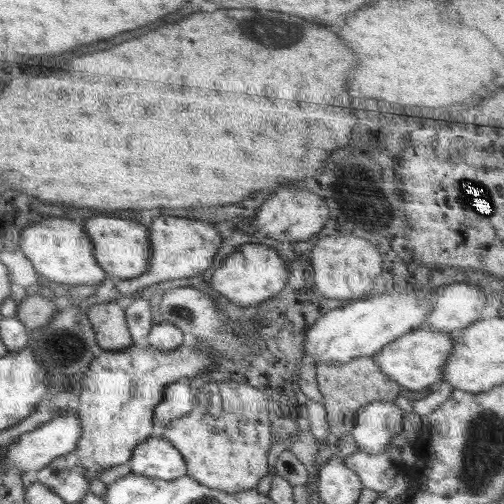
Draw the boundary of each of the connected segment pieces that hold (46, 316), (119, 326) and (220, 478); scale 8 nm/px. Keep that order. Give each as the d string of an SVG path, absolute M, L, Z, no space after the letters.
M30 294L18 302L15 317L30 331L44 326L58 314L56 304L39 294Z
M95 299L87 302L91 302L91 308L87 310L86 314L94 329L96 342L102 349L117 351L127 349L130 345L136 344L132 340L126 324L124 303L117 302L116 300L98 302Z
M217 381L210 383L196 393L196 405L182 418L177 418L167 424L162 437L168 439L180 454L183 454L187 466L187 475L196 482L236 494L250 489L256 489L260 478L269 472L268 452L273 445L271 421L268 419L267 398L265 394L250 384L240 384L234 381Z

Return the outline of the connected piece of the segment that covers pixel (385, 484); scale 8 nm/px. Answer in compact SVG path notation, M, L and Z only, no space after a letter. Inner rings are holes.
M394 445L380 454L359 450L343 457L344 466L353 470L366 488L382 494L394 486L394 477L400 472L402 462L400 450Z

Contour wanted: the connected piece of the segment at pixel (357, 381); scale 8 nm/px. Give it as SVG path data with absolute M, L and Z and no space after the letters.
M366 356L366 357L358 357L351 359L350 362L347 362L346 364L322 364L319 363L318 365L315 365L315 373L317 376L317 385L319 388L319 391L321 392L322 403L324 405L325 411L326 411L326 420L329 424L329 433L328 436L325 438L325 442L322 442L320 447L322 452L318 452L315 462L316 466L318 468L318 474L319 474L319 468L325 463L328 462L328 459L334 455L334 452L338 452L338 440L343 435L350 434L351 430L354 428L354 425L358 421L358 412L359 409L361 409L363 406L366 406L367 404L370 404L372 402L380 402L381 400L394 400L401 392L401 385L397 382L394 382L393 380L390 380L385 374L381 373L380 367L375 363L375 360L373 359L373 356Z

